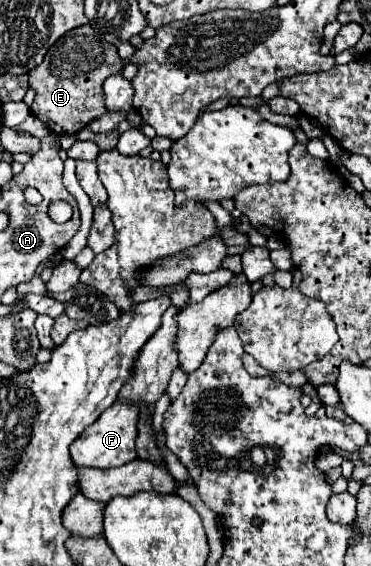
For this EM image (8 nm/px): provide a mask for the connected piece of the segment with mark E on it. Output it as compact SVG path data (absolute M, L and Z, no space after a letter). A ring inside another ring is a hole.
M90 25L68 31L52 45L52 49L48 49L44 61L28 73L30 87L36 91L32 113L60 137L82 131L90 121L106 113L102 85L106 77L118 73L122 65L124 61L120 59L116 45L108 43Z

